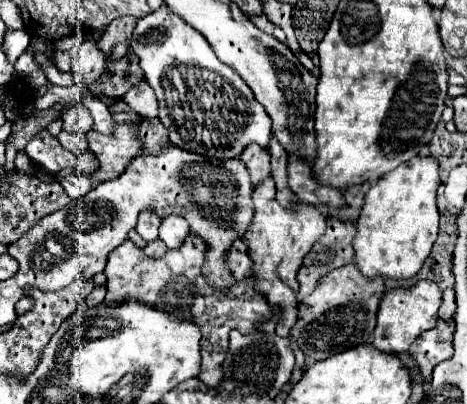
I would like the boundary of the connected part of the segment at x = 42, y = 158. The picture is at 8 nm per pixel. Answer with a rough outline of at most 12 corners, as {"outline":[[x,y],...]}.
{"outline":[[48,130],[28,142],[26,154],[50,174],[72,170],[88,176],[94,154],[64,150]]}

